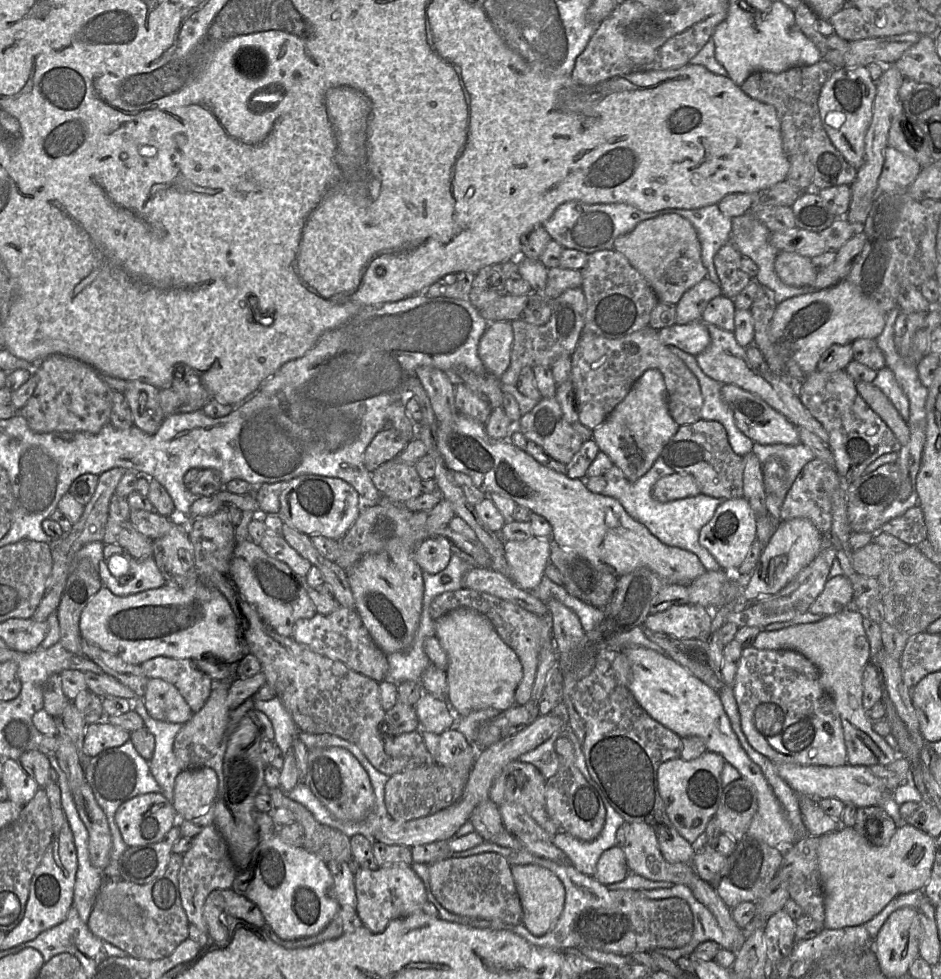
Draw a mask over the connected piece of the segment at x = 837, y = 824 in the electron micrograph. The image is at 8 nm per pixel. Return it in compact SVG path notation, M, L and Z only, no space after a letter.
M800 796L799 808L808 835L820 837L823 834L840 830L844 827L840 820L835 820L826 814L819 805L819 800Z

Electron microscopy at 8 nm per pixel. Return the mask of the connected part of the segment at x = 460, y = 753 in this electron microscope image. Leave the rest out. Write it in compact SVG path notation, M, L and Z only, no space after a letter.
M449 729L442 734L422 731L425 745L435 763L440 765L471 765L478 754L460 731Z

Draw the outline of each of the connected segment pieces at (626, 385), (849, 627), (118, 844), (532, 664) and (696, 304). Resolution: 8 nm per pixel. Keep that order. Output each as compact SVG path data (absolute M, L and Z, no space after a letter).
M647 326L618 339L608 339L593 333L582 333L572 354L571 377L575 387L576 410L582 424L592 430L597 428L615 407L623 401L637 379L640 378L644 372L651 369L659 370L664 377L668 409L674 421L682 426L693 424L701 420L703 397L698 379L687 365L670 351L669 346L660 340L658 331L659 330Z
M843 610L835 615L777 631L761 632L752 644L759 650L793 650L810 660L819 670L819 682L832 697L839 712L850 765L888 765L900 755L877 734L863 707L862 675L870 661L870 645L863 627L864 611Z
M131 740L121 746L103 750L89 759L84 767L86 782L90 785L95 799L104 811L111 835L112 850L109 864L101 871L104 879L118 880L117 860L129 848L122 839L120 830L115 822L115 813L124 802L140 794L161 793L162 788L150 772L149 764L136 750Z
M462 588L437 596L430 605L430 615L434 621L458 608L469 608L487 617L503 642L518 656L523 677L515 692L515 705L526 706L531 700L535 682L540 643L552 638L552 616L542 617L520 606L485 592Z
M708 278L687 290L676 304L676 324L686 325L700 321L708 303L721 296L721 288Z

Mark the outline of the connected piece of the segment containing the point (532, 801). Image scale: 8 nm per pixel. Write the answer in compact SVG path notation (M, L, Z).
M517 759L509 762L495 779L489 791L489 799L497 806L504 803L515 803L523 806L536 823L551 837L554 837L560 830L547 814L545 787L546 780L538 769Z

